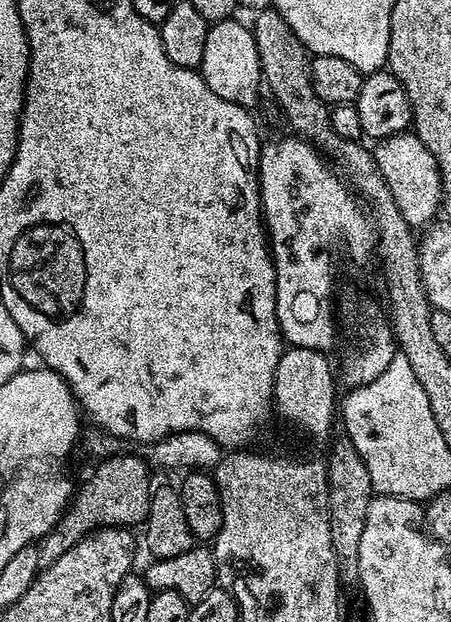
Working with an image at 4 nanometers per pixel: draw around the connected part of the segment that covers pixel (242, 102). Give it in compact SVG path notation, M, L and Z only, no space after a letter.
M235 17L224 18L209 25L206 52L202 52L202 64L198 70L214 96L222 96L222 100L230 100L230 104L252 108L260 98L260 90L262 94L260 57L251 29L236 21Z

